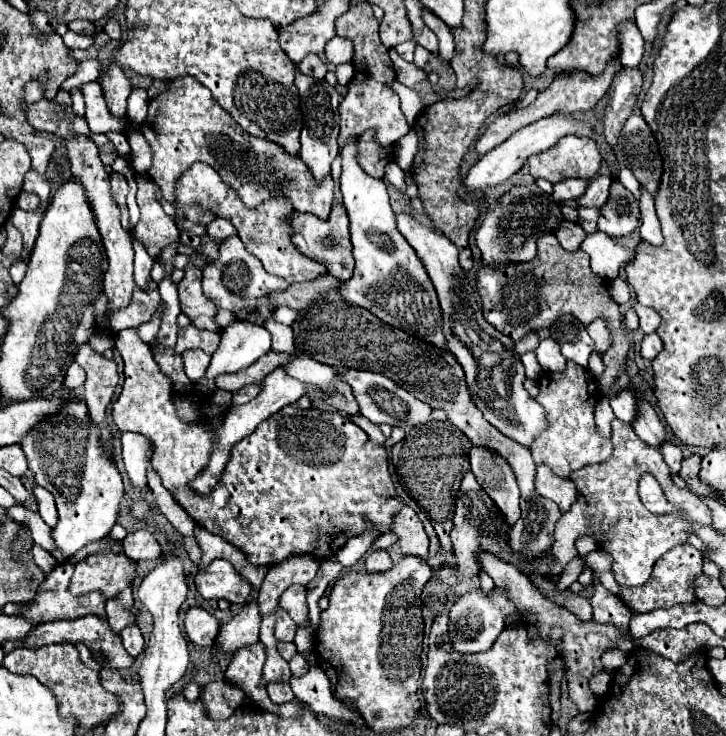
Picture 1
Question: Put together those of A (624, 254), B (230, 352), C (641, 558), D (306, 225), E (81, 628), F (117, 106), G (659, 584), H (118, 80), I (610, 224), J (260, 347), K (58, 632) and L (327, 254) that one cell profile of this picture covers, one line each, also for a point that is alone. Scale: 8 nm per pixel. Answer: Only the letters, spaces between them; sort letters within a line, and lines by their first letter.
A
B J
C
D L
E K
F H
G
I

